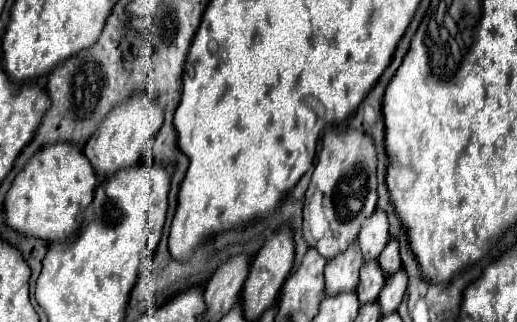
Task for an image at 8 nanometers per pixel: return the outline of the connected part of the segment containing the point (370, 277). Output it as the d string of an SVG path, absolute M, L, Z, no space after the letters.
M366 264L366 268L360 268L360 284L358 284L358 298L360 304L376 302L386 278L378 264Z

